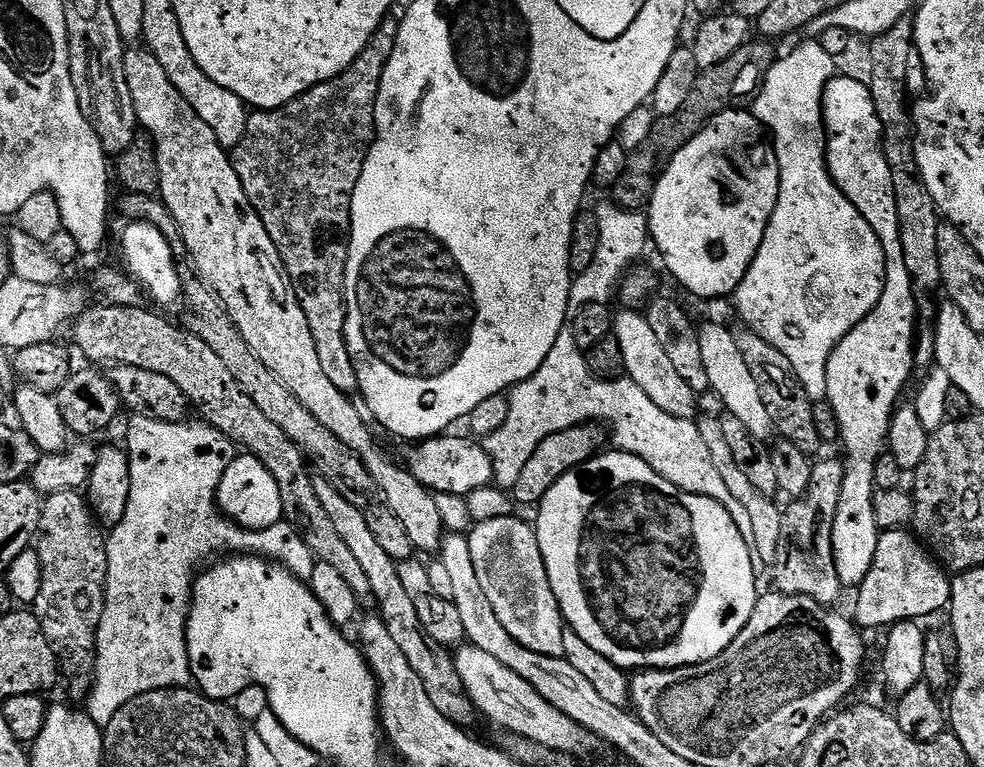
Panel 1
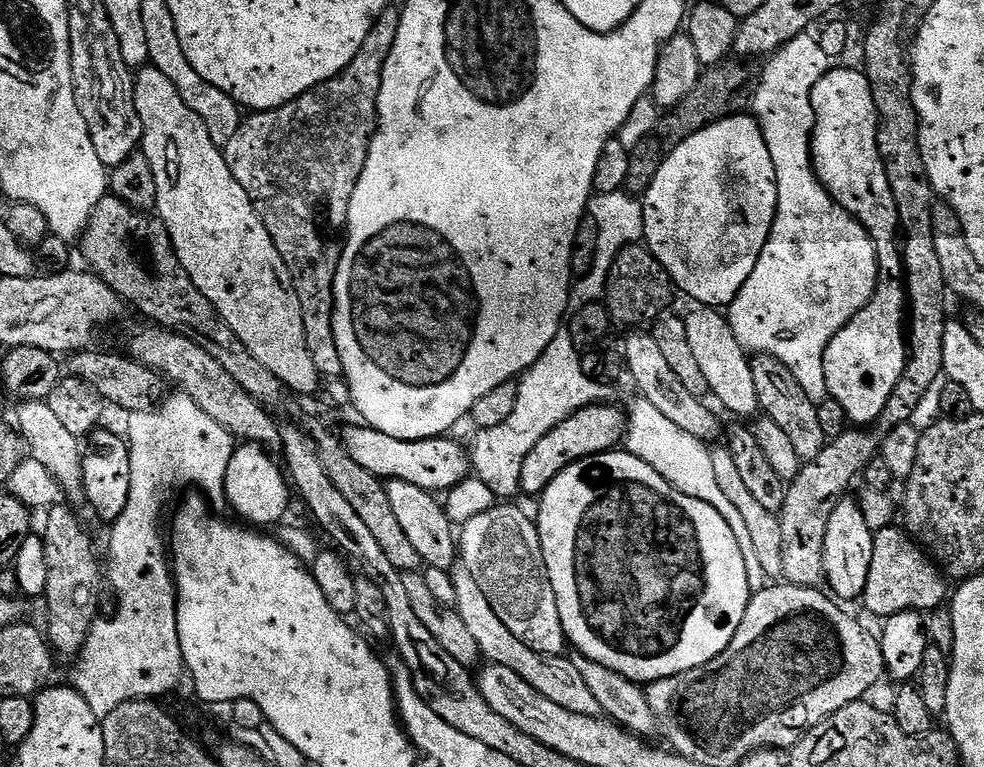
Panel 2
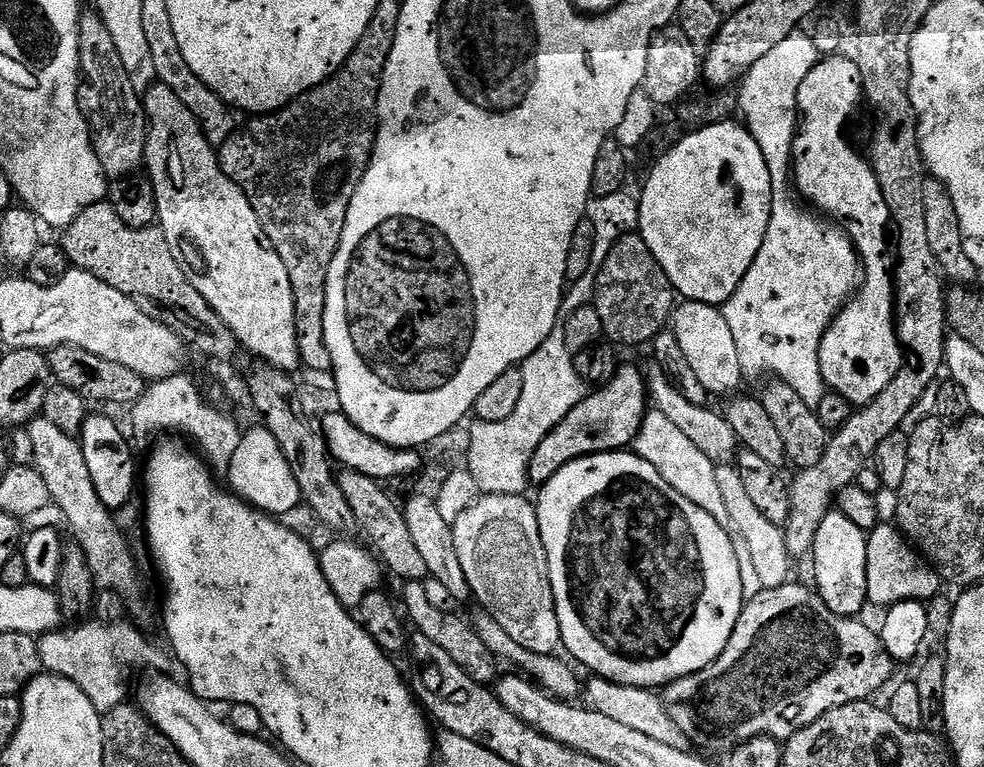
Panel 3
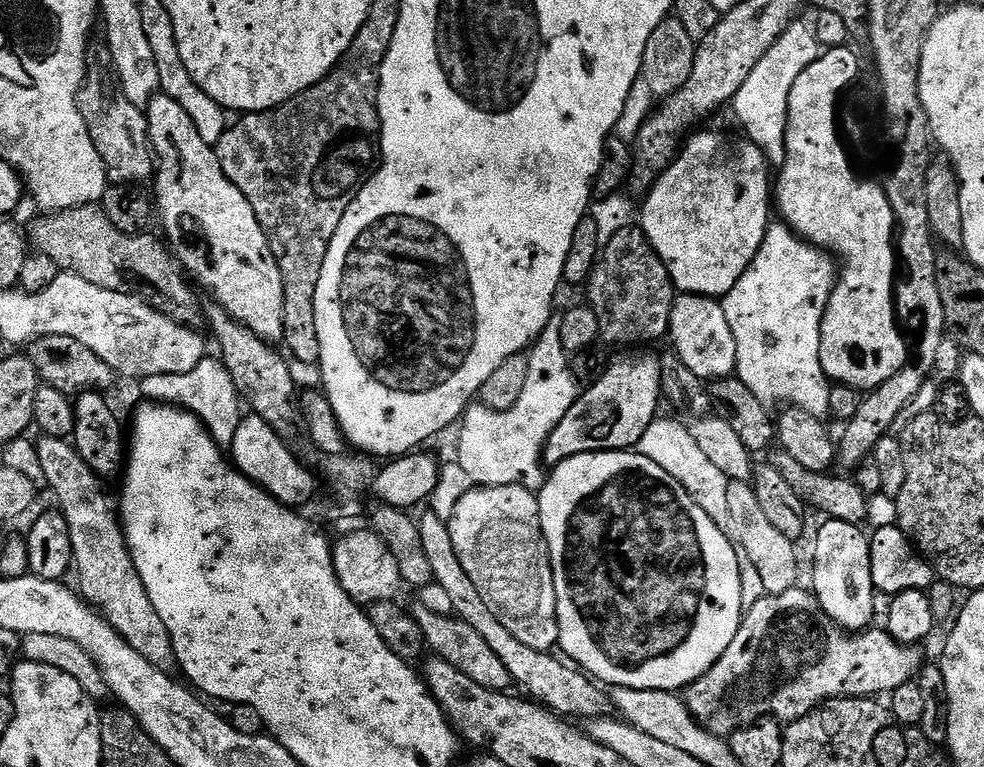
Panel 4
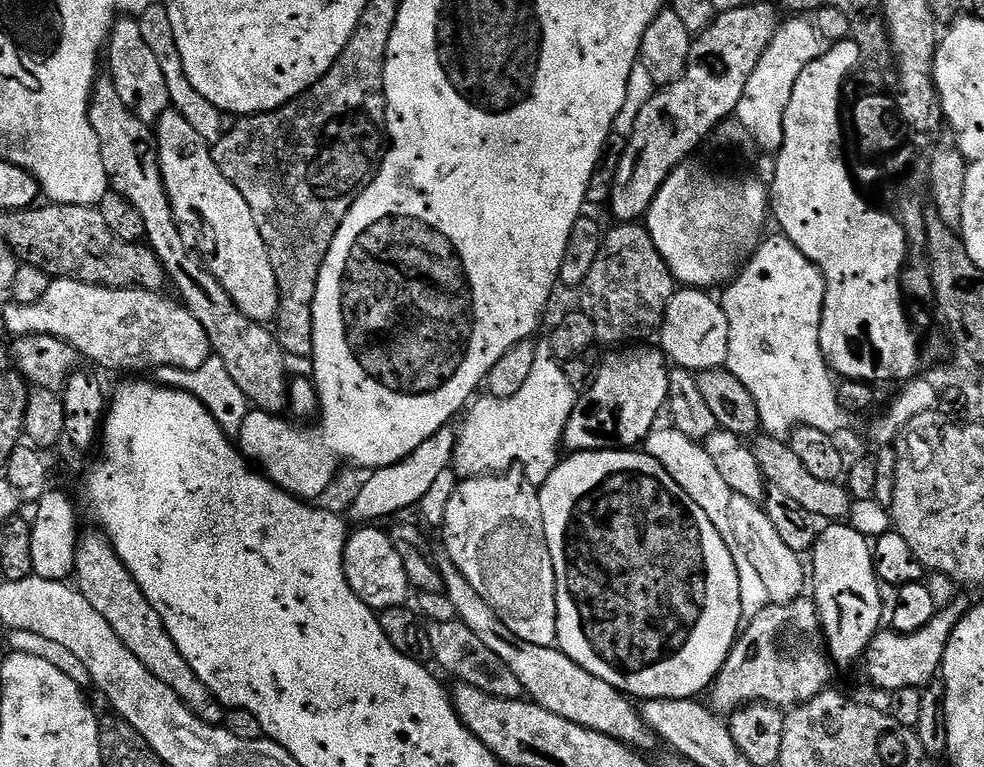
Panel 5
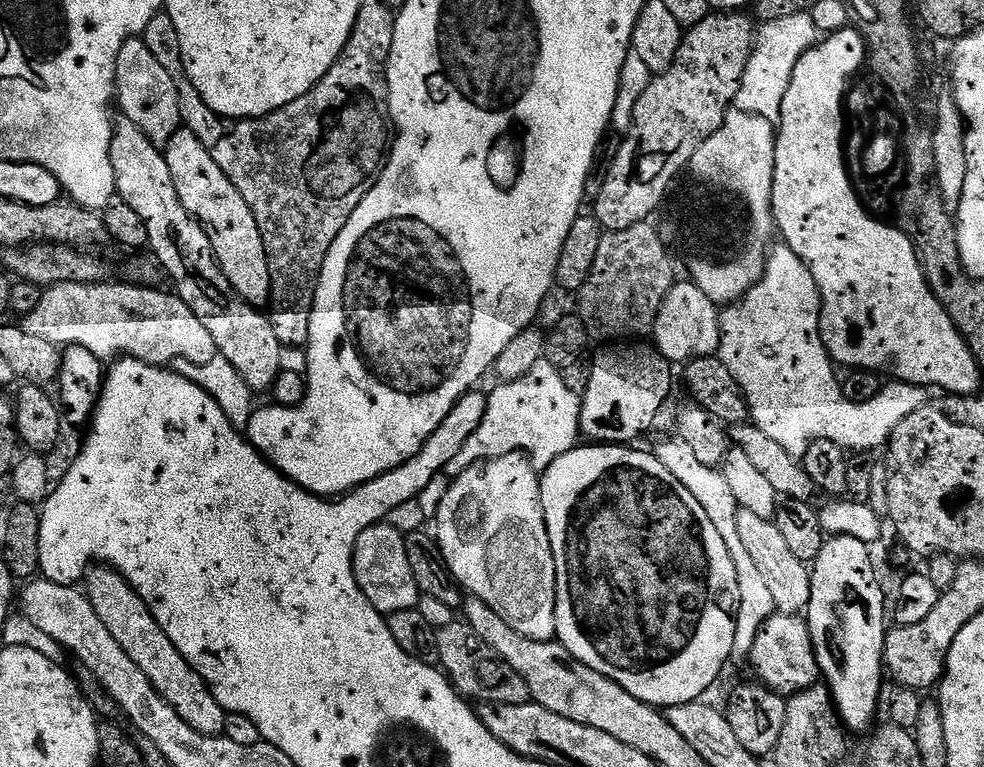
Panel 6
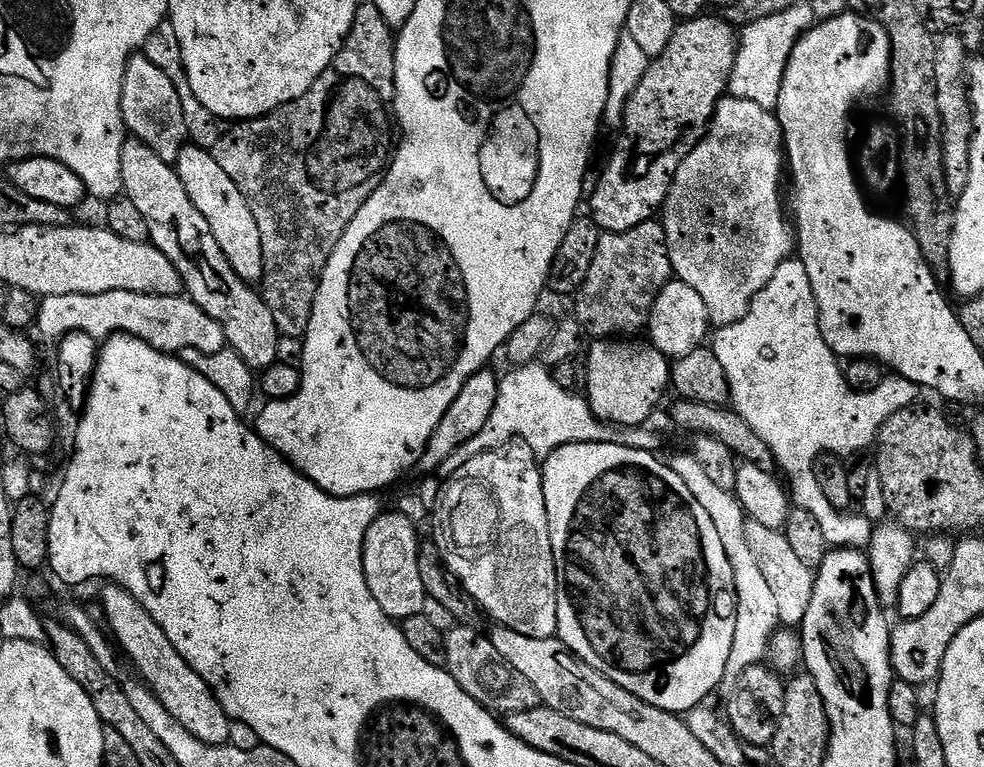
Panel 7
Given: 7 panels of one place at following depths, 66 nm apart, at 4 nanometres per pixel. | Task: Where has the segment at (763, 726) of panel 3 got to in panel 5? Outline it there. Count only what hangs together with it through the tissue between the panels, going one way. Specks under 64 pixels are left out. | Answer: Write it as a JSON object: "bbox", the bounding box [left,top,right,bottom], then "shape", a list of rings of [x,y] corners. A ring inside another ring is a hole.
{"bbox":[706,598,966,714],"shape":[[[801,598],[789,604],[774,604],[770,602],[766,606],[766,610],[762,610],[762,614],[758,614],[758,618],[747,621],[746,627],[741,631],[736,641],[736,645],[730,650],[726,662],[720,667],[720,672],[715,680],[712,681],[710,691],[707,693],[707,696],[709,696],[706,700],[711,710],[717,714],[731,714],[745,704],[775,704],[781,710],[791,710],[798,704],[805,704],[810,698],[814,698],[819,692],[823,692],[825,688],[829,687],[833,683],[832,671],[834,671],[834,665],[826,651],[824,632],[820,629],[820,615],[816,612],[815,603],[808,598]],[[955,602],[948,608],[939,609],[932,621],[917,632],[904,633],[895,630],[877,632],[862,657],[862,665],[864,664],[865,670],[868,671],[873,686],[885,688],[885,693],[891,694],[903,688],[923,689],[933,683],[944,663],[946,646],[952,631],[955,630],[957,622],[964,617],[966,608],[960,604]]]}

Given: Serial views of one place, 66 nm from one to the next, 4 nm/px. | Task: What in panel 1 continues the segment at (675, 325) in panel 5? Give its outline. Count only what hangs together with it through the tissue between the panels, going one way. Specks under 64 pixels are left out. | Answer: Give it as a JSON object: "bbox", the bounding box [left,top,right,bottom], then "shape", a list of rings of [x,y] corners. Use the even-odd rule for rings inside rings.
{"bbox":[698,324,774,442],"shape":[[[700,324],[698,328],[700,335],[700,346],[702,348],[702,362],[706,365],[706,378],[709,389],[718,399],[724,403],[723,411],[746,426],[754,437],[765,442],[771,441],[774,436],[774,429],[770,422],[770,413],[762,403],[762,394],[758,391],[758,382],[750,374],[746,366],[744,352],[738,350],[733,329],[723,328],[720,324]],[[772,436],[772,437],[771,437]]]}

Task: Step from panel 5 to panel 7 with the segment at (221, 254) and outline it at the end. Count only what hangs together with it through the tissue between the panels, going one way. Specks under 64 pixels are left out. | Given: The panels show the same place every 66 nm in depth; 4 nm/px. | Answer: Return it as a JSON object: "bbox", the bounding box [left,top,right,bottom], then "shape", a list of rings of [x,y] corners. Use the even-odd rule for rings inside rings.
{"bbox":[174,146,264,286],"shape":[[[186,146],[174,167],[178,178],[182,178],[182,186],[186,186],[186,194],[190,194],[190,202],[194,202],[194,206],[198,206],[198,214],[210,222],[210,230],[214,238],[218,238],[218,246],[222,246],[222,254],[226,254],[234,274],[238,274],[238,278],[245,280],[249,286],[259,285],[264,278],[262,238],[258,234],[254,214],[250,214],[250,206],[246,206],[246,198],[242,198],[238,186],[230,182],[226,170],[218,166],[207,148]]]}

